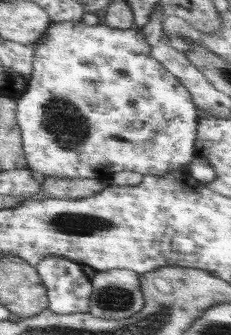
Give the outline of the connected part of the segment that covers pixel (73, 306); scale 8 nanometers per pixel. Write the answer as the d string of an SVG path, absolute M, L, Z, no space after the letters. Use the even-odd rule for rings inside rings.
M48 256L35 268L48 288L48 310L58 314L88 311L92 282L84 274L81 264L62 257Z

